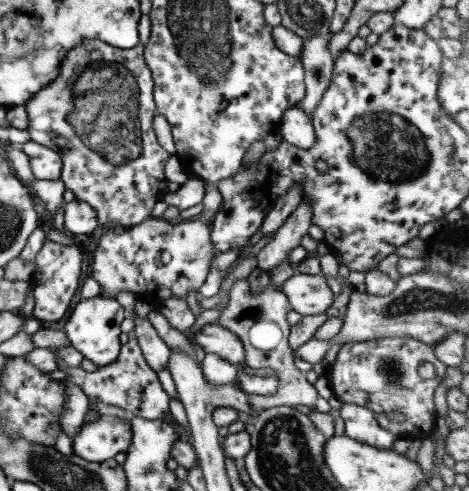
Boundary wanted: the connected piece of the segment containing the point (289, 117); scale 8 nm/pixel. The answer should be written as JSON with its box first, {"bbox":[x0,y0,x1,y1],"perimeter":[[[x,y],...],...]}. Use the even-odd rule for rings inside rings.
{"bbox":[276,104,315,151],"perimeter":[[[299,104],[283,111],[280,120],[281,123],[276,125],[279,135],[293,150],[304,151],[315,143],[313,126]]]}

